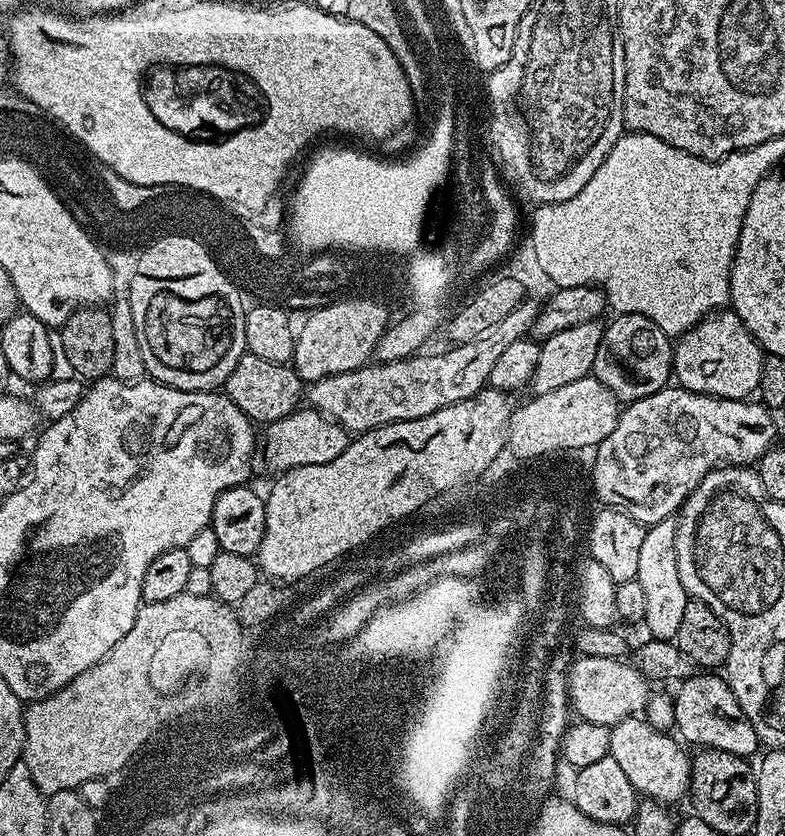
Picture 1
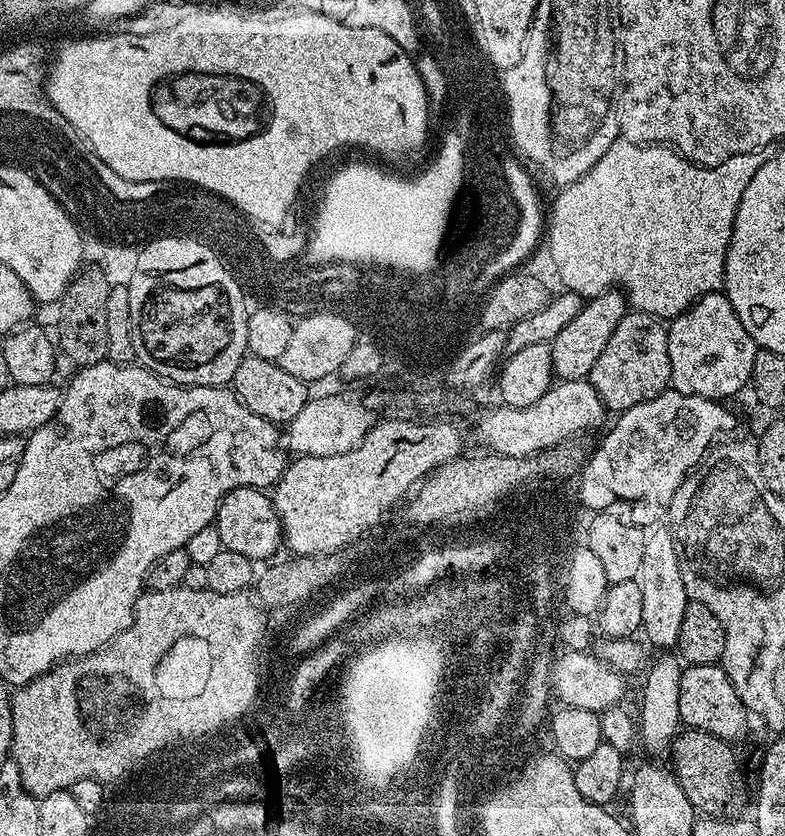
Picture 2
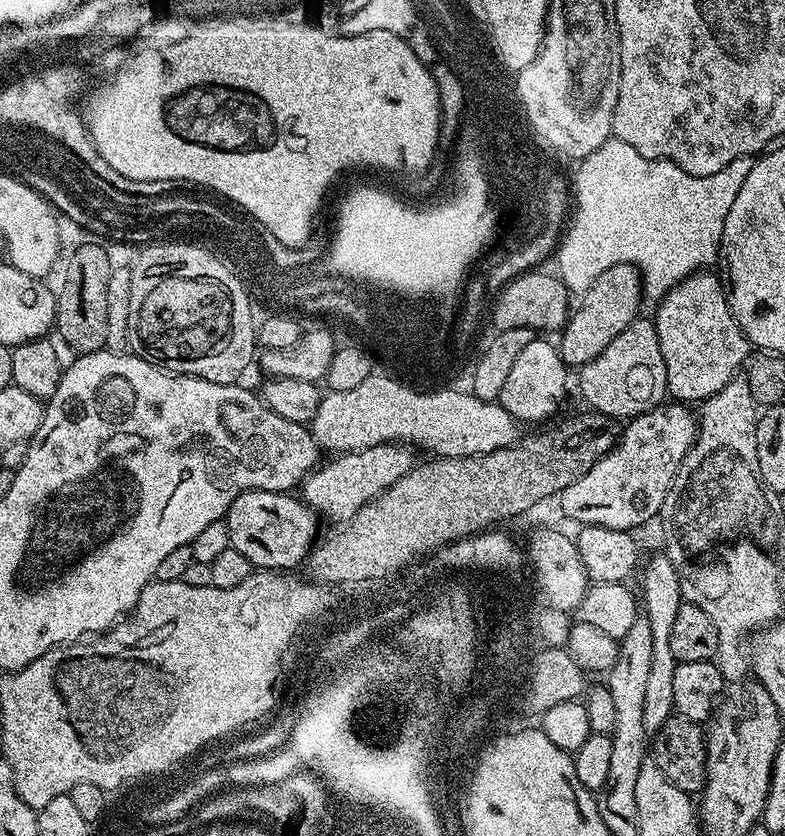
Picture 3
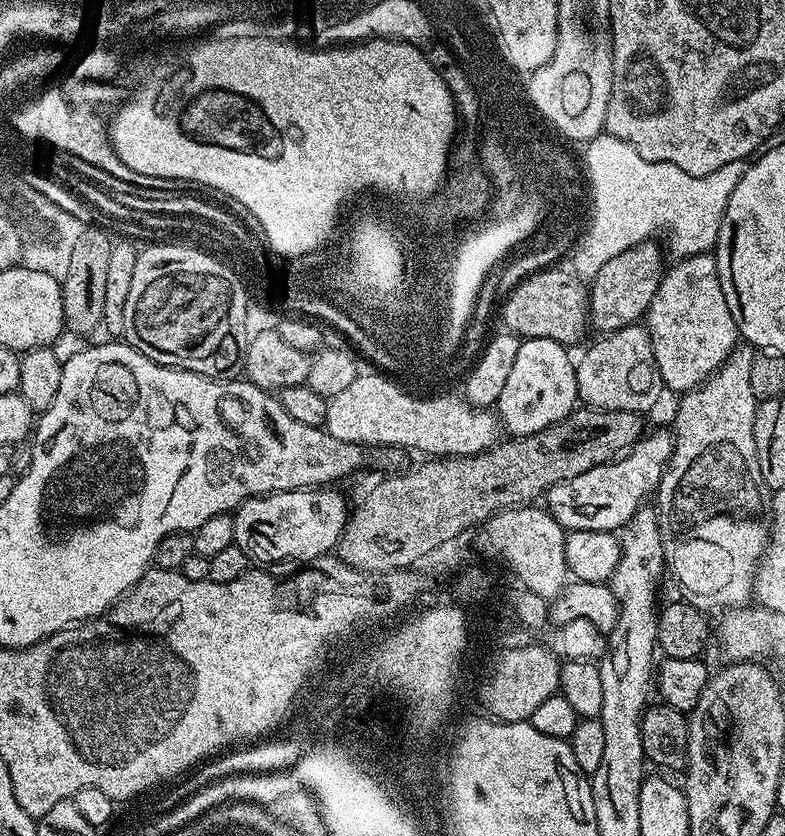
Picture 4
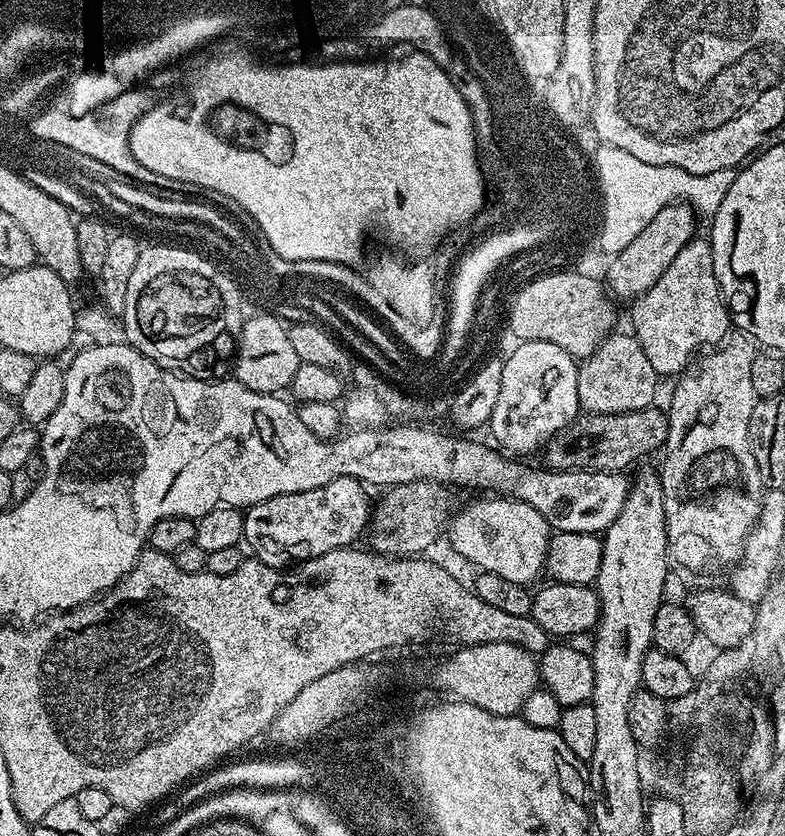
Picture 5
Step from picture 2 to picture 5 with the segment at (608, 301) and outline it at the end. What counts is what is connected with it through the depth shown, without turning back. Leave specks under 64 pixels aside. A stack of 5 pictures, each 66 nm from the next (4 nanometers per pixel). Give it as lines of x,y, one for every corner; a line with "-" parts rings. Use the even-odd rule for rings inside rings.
683,202
667,204
662,210
658,210
658,214
654,214
654,218
646,222
642,234
638,234
638,238
634,238
630,246
609,259
612,260
608,264
608,280
606,279
609,293
617,301
632,302
637,296
650,290
650,286
654,286
654,282
658,282
658,278
666,274
666,266
670,266
674,258
678,258
678,250
682,250
682,246
686,246
697,235
696,220
698,221
698,213
690,204

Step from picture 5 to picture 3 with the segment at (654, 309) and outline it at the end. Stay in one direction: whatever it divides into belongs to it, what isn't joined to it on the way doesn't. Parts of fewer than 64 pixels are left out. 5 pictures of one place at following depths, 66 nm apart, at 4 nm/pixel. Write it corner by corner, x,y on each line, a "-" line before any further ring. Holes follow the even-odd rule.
701,270
690,274
678,282
665,294
664,299
655,305
654,323
658,330
658,346
662,346
662,362
666,362
666,382
668,396
676,402
703,402
709,400
722,386
737,379
736,372
745,367
750,356
750,345
744,331
738,326
728,305
728,294
719,275
715,271

